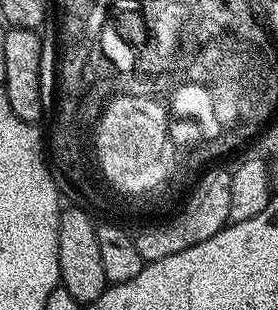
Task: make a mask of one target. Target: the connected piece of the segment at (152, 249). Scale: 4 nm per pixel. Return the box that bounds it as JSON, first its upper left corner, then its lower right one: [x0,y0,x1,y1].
[138,168,234,263]

